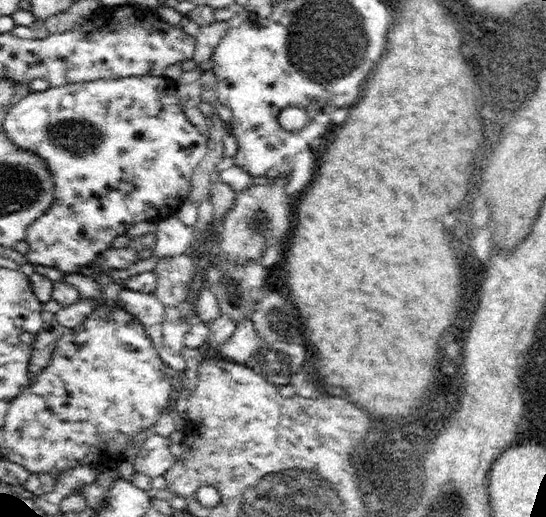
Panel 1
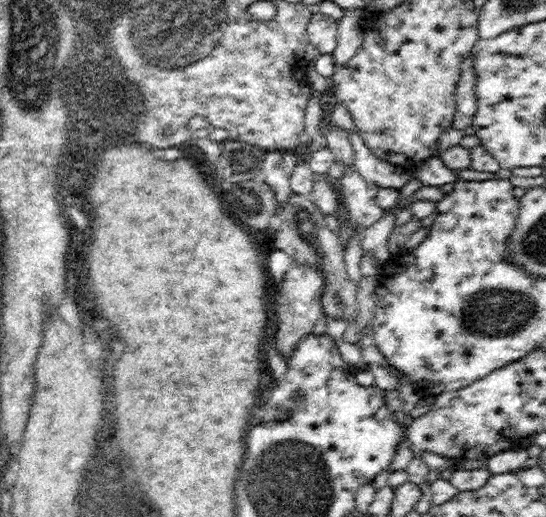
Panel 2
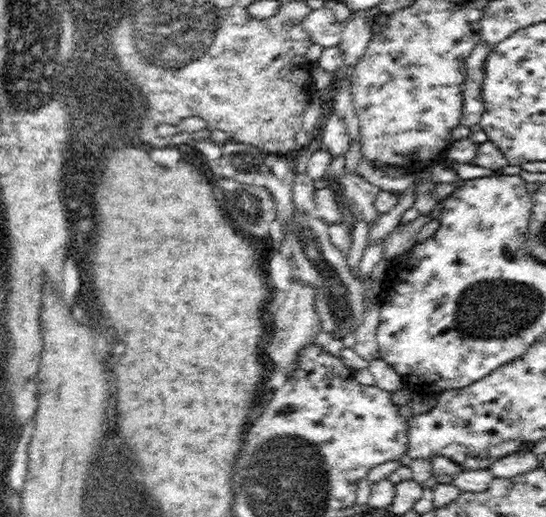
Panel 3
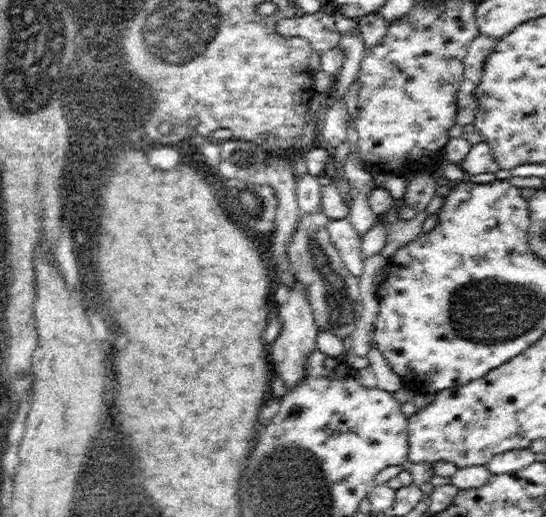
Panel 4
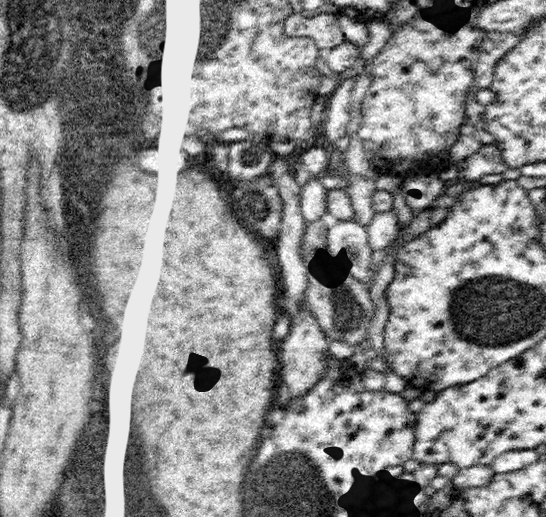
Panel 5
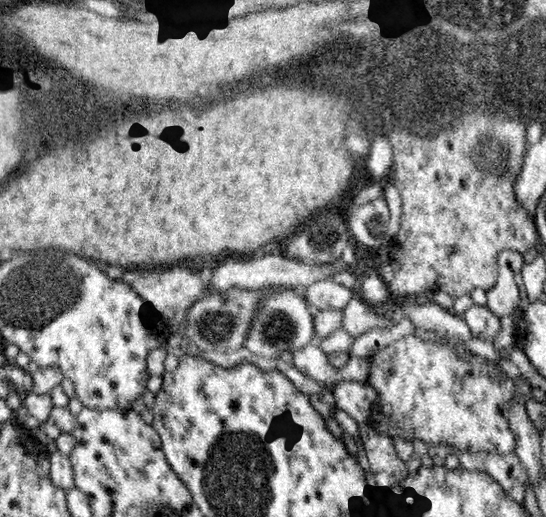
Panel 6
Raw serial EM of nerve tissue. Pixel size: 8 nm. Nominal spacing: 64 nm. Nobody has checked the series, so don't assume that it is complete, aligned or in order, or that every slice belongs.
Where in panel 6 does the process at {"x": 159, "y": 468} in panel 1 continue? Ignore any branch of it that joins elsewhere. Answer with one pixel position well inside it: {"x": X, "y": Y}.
{"x": 503, "y": 300}

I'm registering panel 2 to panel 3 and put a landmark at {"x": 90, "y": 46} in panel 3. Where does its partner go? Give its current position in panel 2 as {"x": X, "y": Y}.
{"x": 92, "y": 47}

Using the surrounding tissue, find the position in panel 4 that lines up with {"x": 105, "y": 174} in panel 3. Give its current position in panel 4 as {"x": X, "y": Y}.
{"x": 104, "y": 175}

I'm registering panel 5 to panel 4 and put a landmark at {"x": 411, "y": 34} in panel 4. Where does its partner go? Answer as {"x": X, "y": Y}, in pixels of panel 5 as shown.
{"x": 417, "y": 35}

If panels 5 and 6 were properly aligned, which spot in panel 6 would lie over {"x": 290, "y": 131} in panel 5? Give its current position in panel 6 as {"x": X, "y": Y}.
{"x": 400, "y": 264}

